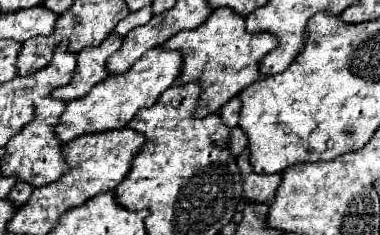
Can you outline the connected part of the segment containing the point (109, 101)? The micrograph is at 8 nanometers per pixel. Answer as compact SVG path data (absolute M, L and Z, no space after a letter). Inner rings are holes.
M155 46L155 48L147 50L145 56L141 60L137 60L137 64L133 64L131 70L117 74L117 76L109 76L101 84L95 84L93 90L89 94L85 94L81 100L69 100L65 112L55 128L57 138L63 144L67 144L69 140L83 136L83 134L125 128L139 110L153 106L157 102L157 98L161 96L161 92L165 92L165 88L175 84L175 80L179 78L179 72L181 72L181 64L183 64L181 60L183 60L183 56L177 50L167 50L163 46Z

